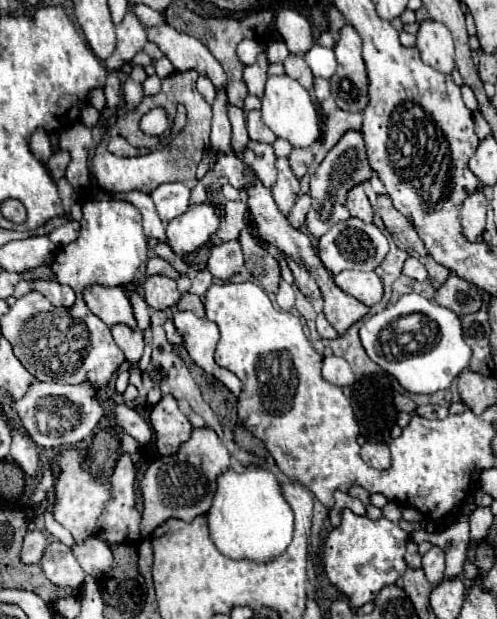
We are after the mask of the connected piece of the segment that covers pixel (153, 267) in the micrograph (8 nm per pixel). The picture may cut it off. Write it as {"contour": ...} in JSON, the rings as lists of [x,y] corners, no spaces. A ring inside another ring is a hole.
{"contour":[[[151,257],[147,261],[147,269],[145,269],[147,275],[165,275],[165,277],[171,277],[171,279],[177,279],[177,271],[173,271],[173,267],[169,267],[169,263],[165,263],[165,259],[161,257]]]}

